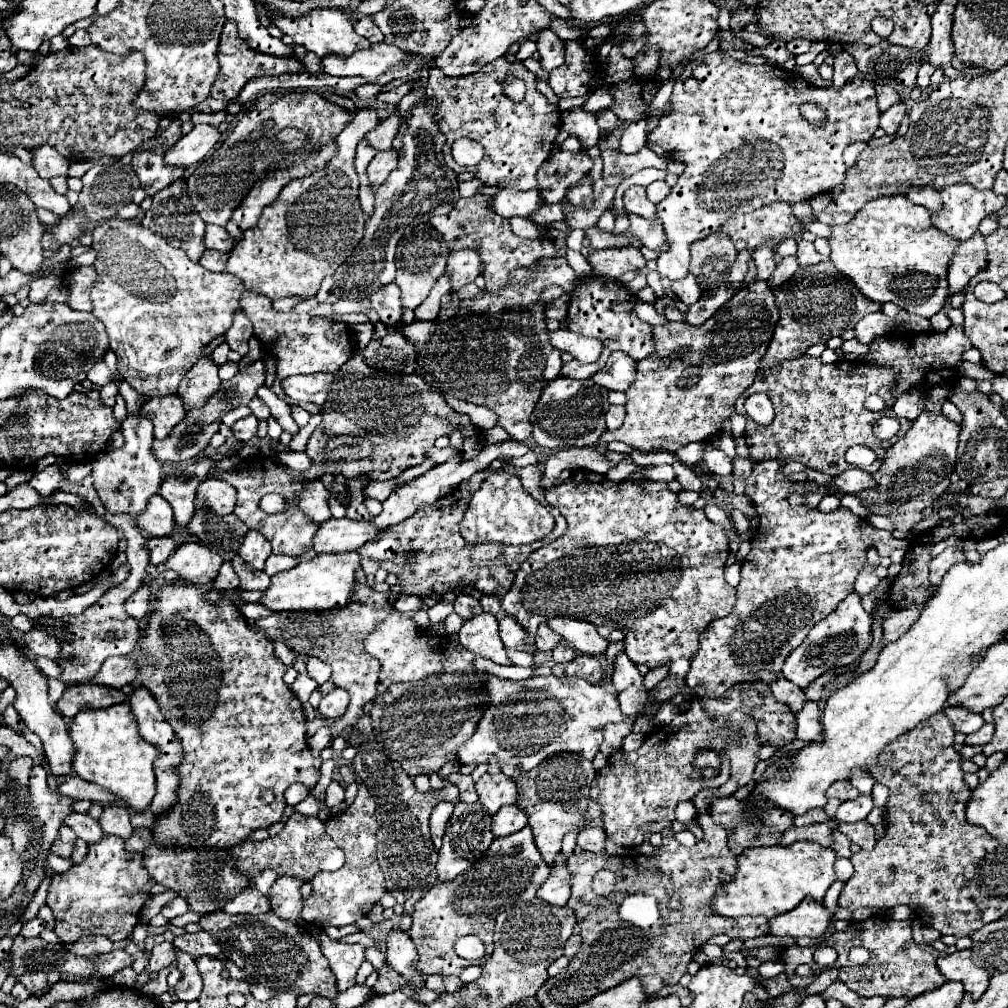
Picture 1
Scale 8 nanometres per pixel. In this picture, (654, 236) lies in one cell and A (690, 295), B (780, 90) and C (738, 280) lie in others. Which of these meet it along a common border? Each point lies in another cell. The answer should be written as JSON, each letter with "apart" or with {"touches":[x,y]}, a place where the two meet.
{"A":"apart","B":{"touches":[664,234]},"C":"apart"}

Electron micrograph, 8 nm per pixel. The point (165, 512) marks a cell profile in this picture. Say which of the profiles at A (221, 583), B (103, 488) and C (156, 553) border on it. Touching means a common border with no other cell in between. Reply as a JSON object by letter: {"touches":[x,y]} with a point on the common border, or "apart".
{"A":"apart","B":{"touches":[146,504]},"C":{"touches":[159,536]}}

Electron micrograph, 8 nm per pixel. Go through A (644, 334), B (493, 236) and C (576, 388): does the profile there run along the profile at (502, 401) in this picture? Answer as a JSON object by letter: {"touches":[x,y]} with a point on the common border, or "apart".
{"A":{"touches":[574,286]},"B":{"touches":[525,265]},"C":{"touches":[536,403]}}

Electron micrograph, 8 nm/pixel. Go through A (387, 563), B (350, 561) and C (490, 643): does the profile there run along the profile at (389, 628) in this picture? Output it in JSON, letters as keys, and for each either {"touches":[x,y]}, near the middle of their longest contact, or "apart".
{"A":"apart","B":"apart","C":{"touches":[467,648]}}

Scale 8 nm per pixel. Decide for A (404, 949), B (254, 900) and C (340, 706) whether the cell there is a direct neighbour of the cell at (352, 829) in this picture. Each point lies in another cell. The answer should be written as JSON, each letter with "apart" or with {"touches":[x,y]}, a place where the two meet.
{"A":"apart","B":"apart","C":"apart"}

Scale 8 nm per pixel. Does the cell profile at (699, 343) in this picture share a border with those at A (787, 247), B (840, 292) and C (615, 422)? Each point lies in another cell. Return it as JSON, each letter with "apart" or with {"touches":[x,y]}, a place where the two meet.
{"A":"apart","B":{"touches":[773,330]},"C":{"touches":[621,424]}}

